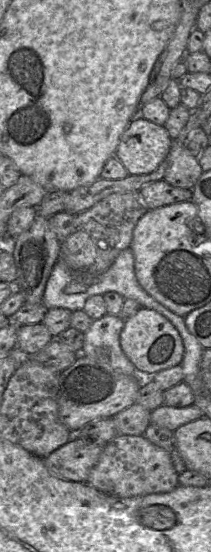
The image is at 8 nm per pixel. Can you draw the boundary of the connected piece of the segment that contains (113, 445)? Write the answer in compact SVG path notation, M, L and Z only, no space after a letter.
M116 435L104 446L86 482L105 494L131 498L173 491L179 486L178 476L170 452L154 445L143 435Z

